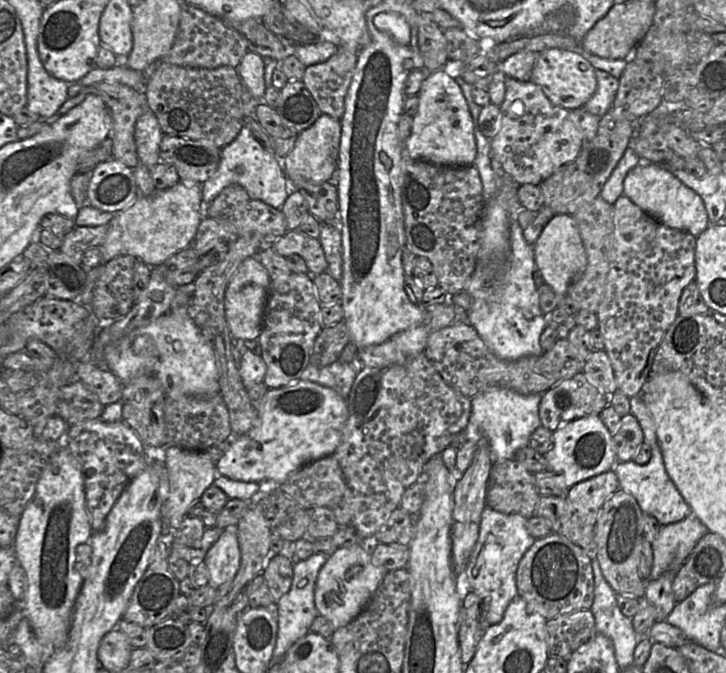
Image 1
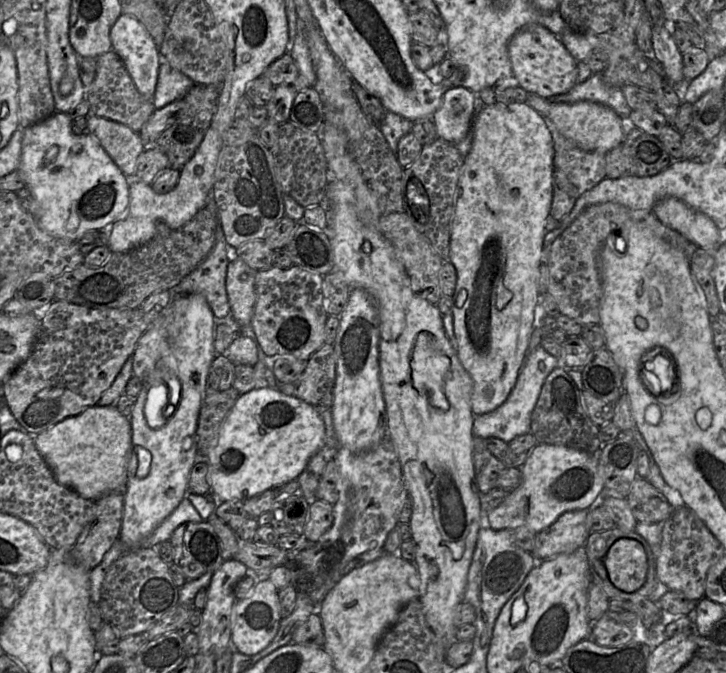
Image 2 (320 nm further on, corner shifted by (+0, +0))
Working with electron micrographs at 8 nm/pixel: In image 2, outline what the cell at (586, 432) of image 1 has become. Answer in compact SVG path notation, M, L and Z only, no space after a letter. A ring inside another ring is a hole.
M538 443L520 467L522 483L485 521L493 530L514 530L526 527L536 533L554 523L567 511L589 510L605 489L599 473L598 455L560 445Z

